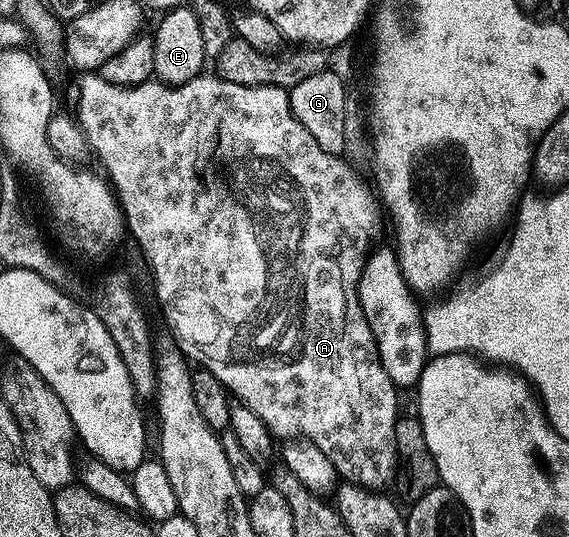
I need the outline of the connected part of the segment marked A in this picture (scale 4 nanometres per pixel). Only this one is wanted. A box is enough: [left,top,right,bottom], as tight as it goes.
[74,71,400,501]

